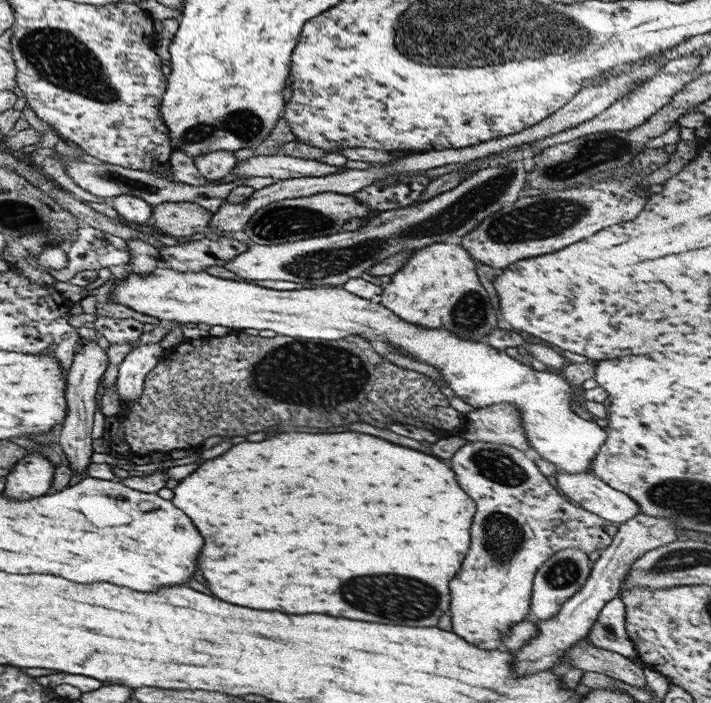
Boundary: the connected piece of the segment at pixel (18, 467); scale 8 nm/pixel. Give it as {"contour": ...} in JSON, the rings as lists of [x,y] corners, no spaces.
{"contour":[[[29,450],[7,474],[3,490],[7,497],[23,500],[41,496],[48,492],[53,474],[54,468],[47,456]]]}

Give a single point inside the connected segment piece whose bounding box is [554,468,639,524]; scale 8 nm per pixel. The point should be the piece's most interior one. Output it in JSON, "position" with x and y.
{"position":[592,494]}

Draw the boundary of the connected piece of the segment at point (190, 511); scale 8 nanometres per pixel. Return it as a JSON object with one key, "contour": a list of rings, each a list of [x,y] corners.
{"contour":[[[283,432],[261,442],[241,442],[223,452],[221,456],[203,462],[193,474],[183,478],[172,489],[171,504],[187,514],[191,524],[203,538],[201,552],[197,556],[197,570],[207,590],[229,604],[255,608],[255,610],[279,610],[285,614],[327,614],[349,620],[397,624],[397,626],[435,626],[439,616],[448,612],[447,584],[459,570],[463,556],[469,548],[469,524],[475,512],[475,504],[455,482],[455,474],[437,458],[423,452],[403,448],[369,434],[299,434]]]}

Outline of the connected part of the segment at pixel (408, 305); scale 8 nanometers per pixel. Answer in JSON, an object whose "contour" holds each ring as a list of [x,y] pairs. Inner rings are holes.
{"contour":[[[439,242],[416,249],[415,254],[405,258],[389,277],[389,283],[382,286],[376,301],[403,322],[421,328],[445,327],[463,340],[487,344],[485,336],[496,328],[497,316],[479,283],[475,263],[459,243]]]}

